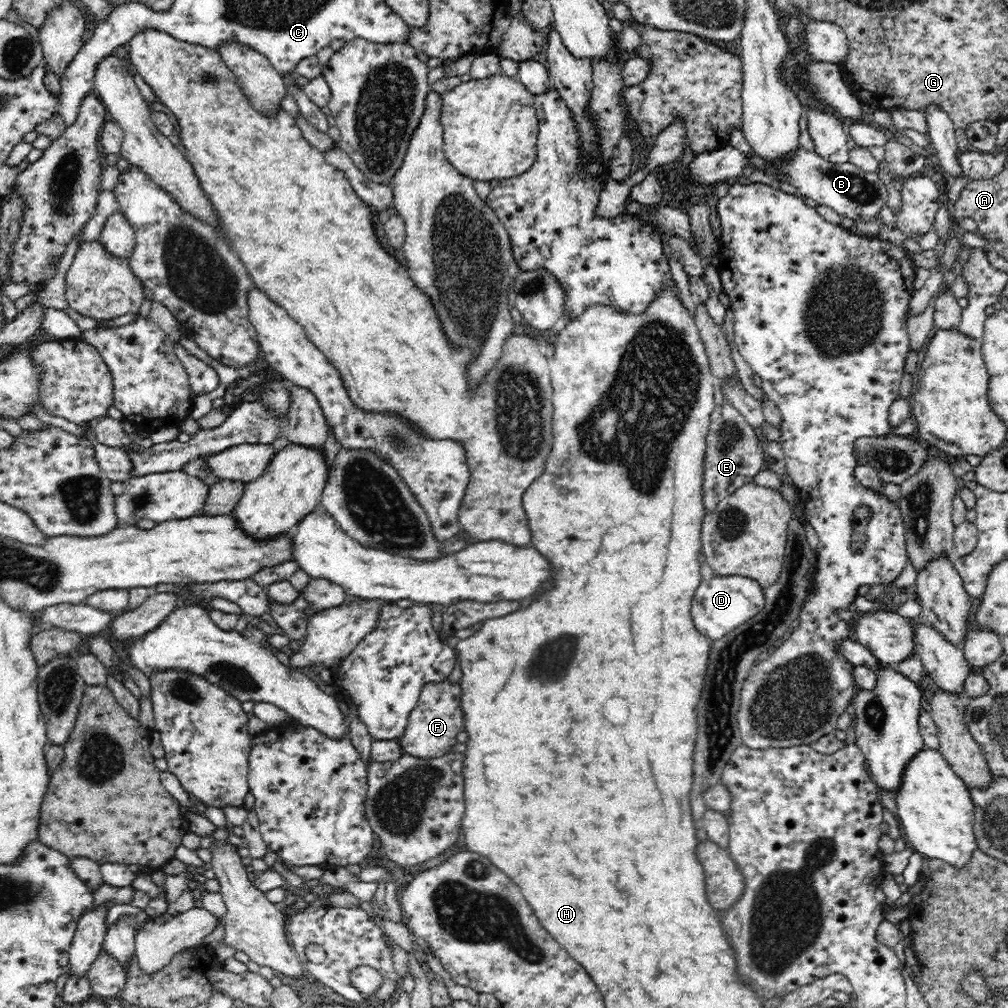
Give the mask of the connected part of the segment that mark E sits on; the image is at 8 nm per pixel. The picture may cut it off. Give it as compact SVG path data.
M724 402L722 406L717 406L709 423L703 482L703 502L707 512L714 511L724 498L751 483L754 476L764 470L765 456L754 427L730 403Z

